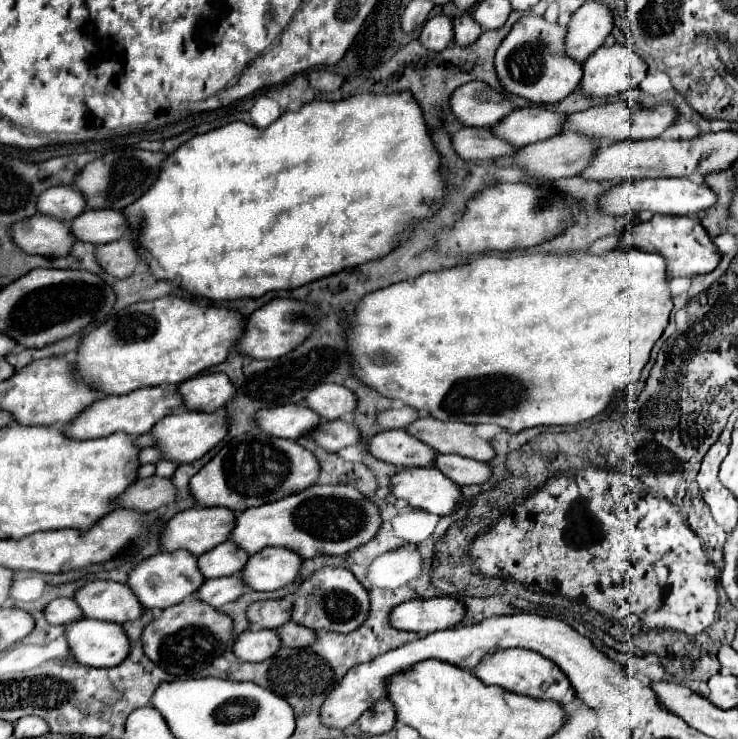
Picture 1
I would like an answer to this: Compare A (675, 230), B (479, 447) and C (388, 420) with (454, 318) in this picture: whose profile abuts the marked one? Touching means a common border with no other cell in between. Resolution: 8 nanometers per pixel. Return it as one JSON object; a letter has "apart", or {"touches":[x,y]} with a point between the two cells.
{"A":{"touches":[652,253]},"B":{"touches":[444,420]},"C":{"touches":[411,407]}}

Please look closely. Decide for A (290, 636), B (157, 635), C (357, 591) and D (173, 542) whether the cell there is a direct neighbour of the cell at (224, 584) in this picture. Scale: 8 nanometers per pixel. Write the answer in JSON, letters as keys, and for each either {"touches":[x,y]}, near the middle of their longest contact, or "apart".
{"A":"apart","B":{"touches":[206,603]},"C":"apart","D":"apart"}

